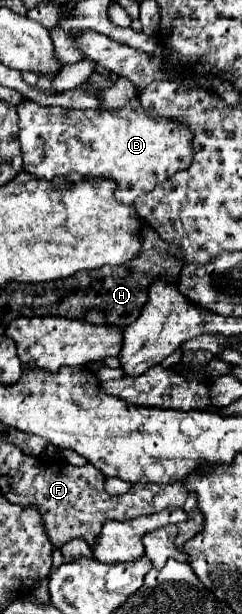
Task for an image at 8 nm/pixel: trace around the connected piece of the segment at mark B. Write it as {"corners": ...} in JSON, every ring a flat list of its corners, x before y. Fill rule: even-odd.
{"corners":[[139,97,131,99,119,111,77,111,23,101,17,113,23,169,27,173,39,179,71,171,89,177,109,177,115,179,115,197,123,203,133,203,141,193,155,189,163,179,183,171,193,159,191,129,175,119,145,113]]}

